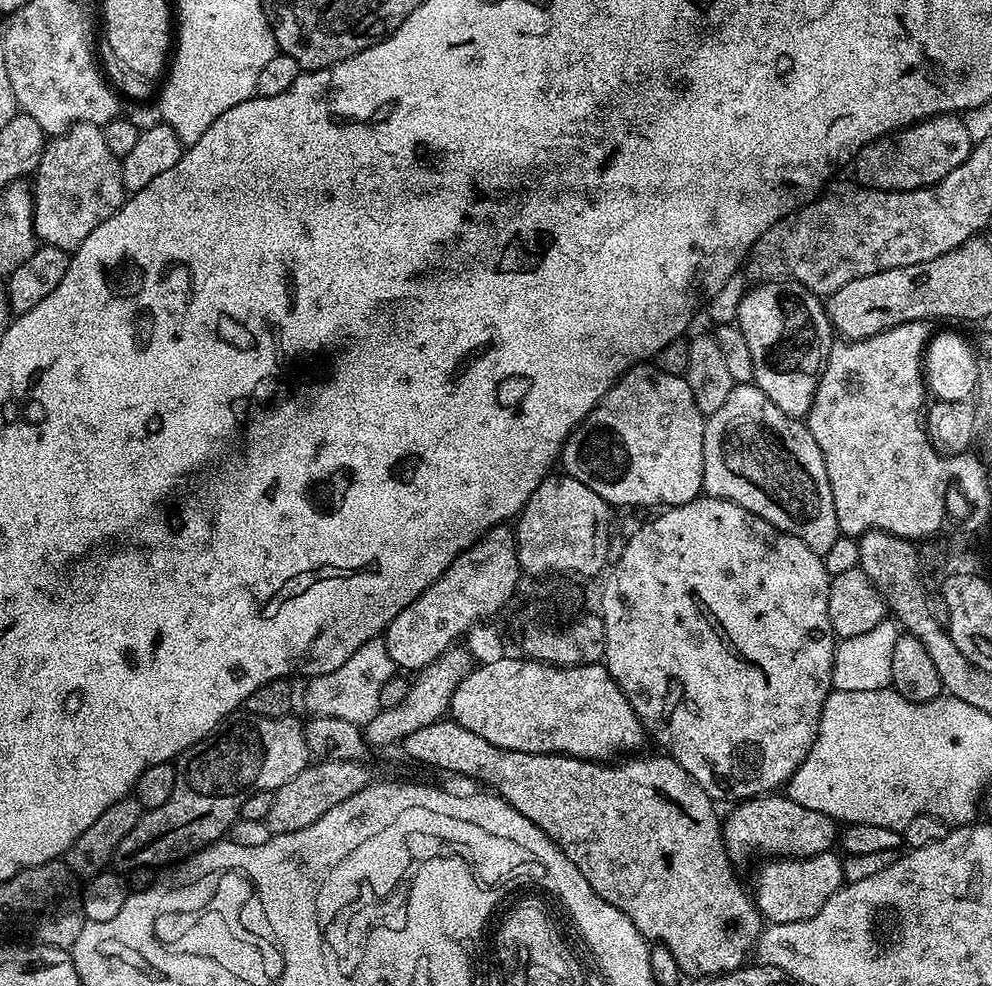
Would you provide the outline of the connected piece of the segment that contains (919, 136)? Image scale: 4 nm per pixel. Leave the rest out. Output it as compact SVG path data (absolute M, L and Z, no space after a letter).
M941 114L930 116L919 124L909 124L906 130L900 130L895 133L896 148L887 148L884 142L873 142L866 144L861 152L856 153L854 157L854 169L856 168L855 179L863 184L865 188L891 189L893 185L898 186L901 192L912 192L916 188L929 188L931 184L937 184L954 166L966 162L966 158L972 152L972 144L968 138L968 131L964 125L963 119L953 119L951 115Z

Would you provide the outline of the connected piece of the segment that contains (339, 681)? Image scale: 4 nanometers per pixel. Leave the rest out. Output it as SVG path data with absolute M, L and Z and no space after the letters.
M383 639L367 640L338 670L330 670L330 674L311 677L304 688L304 704L309 713L326 718L342 718L345 722L354 722L361 726L370 722L374 714L379 712L382 686L397 675L396 663L390 658Z

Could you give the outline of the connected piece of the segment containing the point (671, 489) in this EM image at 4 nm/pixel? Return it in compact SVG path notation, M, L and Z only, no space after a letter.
M645 362L637 364L625 376L620 377L616 384L610 389L602 399L590 410L590 414L581 424L577 424L568 436L568 441L564 443L562 449L563 471L567 475L578 478L582 486L590 486L594 494L601 496L608 504L619 506L619 504L660 504L659 506L671 506L673 504L685 504L701 495L704 486L704 417L698 410L694 402L694 394L690 390L687 379L684 376L666 374L661 368Z

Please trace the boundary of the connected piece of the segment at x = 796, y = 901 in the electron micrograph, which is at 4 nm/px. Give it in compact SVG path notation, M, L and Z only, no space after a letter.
M835 851L799 858L768 858L756 872L754 899L768 924L802 922L814 918L822 906L845 883L844 861Z

